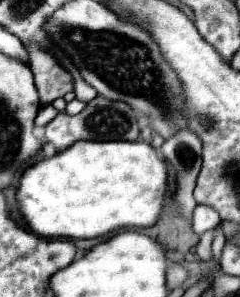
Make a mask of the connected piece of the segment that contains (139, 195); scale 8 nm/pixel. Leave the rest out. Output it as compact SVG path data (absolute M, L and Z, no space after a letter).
M78 141L50 159L42 159L28 167L20 179L18 205L34 233L42 237L74 237L94 239L122 227L152 227L164 207L168 191L166 163L156 149L144 141Z

